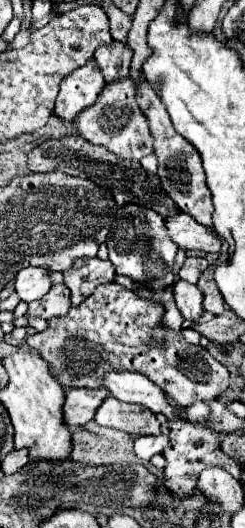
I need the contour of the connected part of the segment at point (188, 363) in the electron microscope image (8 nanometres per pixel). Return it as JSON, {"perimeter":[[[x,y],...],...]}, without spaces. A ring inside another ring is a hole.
{"perimeter":[[[101,284],[79,306],[47,322],[47,330],[27,336],[27,344],[49,364],[53,378],[65,388],[99,388],[109,370],[129,370],[151,378],[165,394],[181,406],[195,400],[211,402],[229,386],[229,370],[217,362],[201,344],[189,344],[181,330],[163,324],[163,306],[155,300],[139,298],[121,284]],[[163,330],[163,340],[153,340],[153,332]]]}

